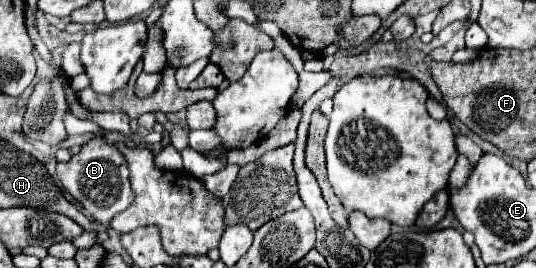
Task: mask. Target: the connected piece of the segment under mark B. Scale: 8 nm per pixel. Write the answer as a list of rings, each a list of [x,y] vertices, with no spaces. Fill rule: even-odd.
[[[95,136],[87,142],[81,152],[73,154],[69,162],[57,162],[57,176],[63,188],[83,206],[87,216],[109,228],[115,214],[127,210],[135,198],[129,182],[129,168],[121,150],[109,144],[103,136]]]

